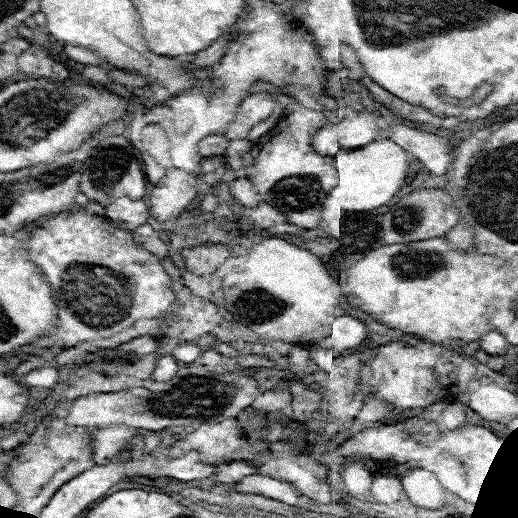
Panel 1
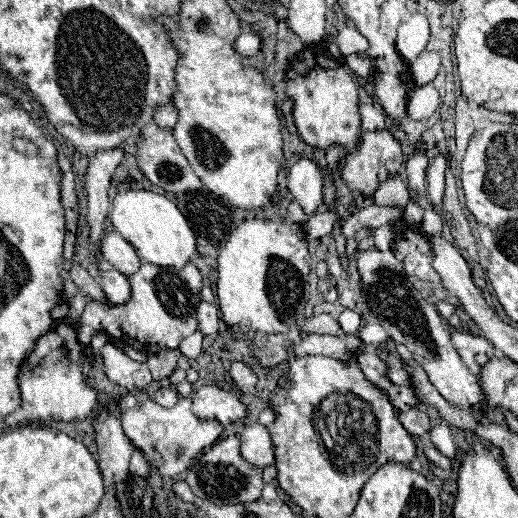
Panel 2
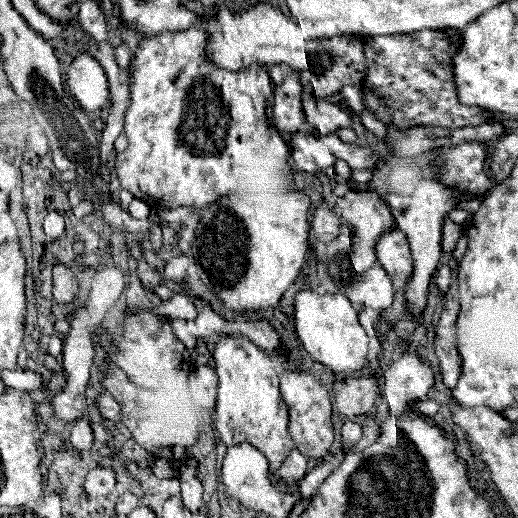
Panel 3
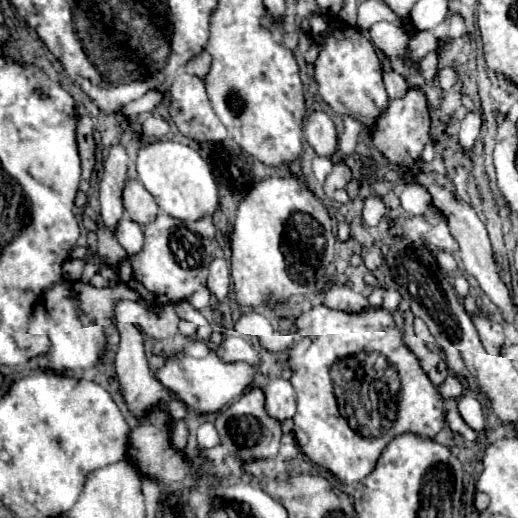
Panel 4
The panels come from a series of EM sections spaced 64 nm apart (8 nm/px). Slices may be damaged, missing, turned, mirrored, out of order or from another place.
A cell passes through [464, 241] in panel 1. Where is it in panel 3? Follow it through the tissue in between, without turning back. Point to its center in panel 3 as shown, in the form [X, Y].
[293, 470]

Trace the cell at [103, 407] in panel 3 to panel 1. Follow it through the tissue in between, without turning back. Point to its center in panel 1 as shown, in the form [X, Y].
[374, 409]

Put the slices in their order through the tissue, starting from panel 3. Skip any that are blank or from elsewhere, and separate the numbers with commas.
3, 4, 2, 1

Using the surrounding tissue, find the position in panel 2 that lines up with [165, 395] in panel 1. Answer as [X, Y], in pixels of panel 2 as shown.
[400, 320]

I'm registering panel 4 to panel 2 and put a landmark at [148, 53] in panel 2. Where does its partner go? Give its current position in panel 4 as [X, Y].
[176, 0]

